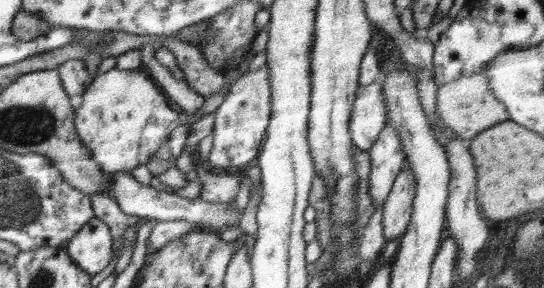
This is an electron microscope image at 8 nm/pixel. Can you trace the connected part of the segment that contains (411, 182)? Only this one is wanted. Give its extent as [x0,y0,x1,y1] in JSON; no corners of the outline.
[382,165,416,241]

